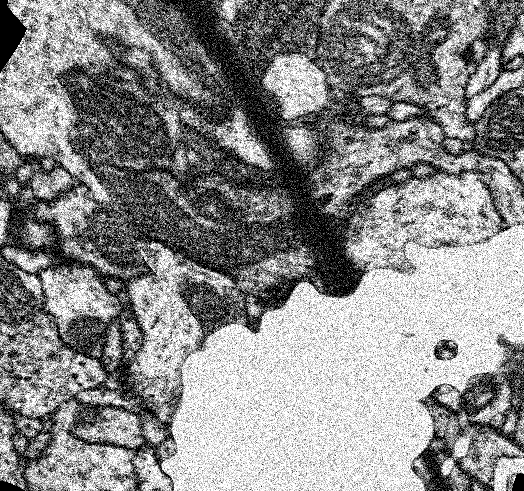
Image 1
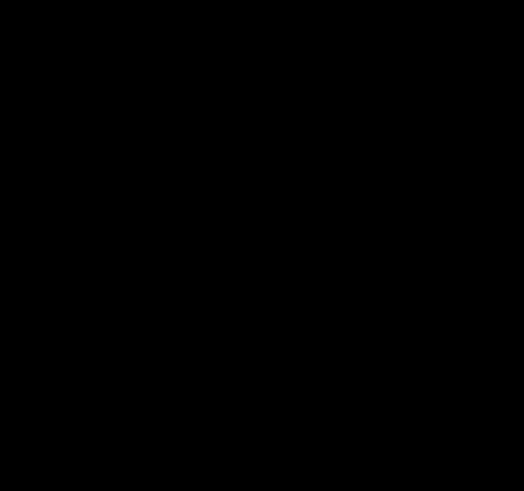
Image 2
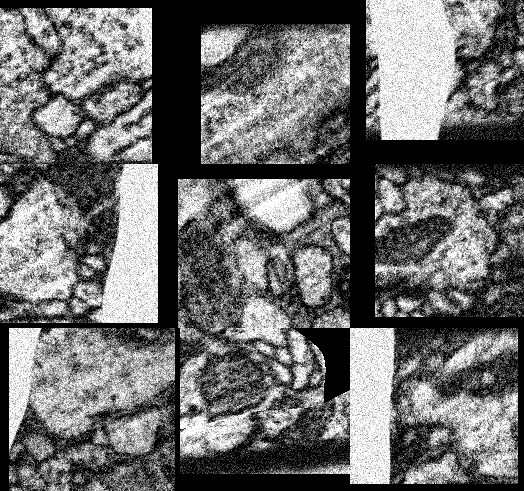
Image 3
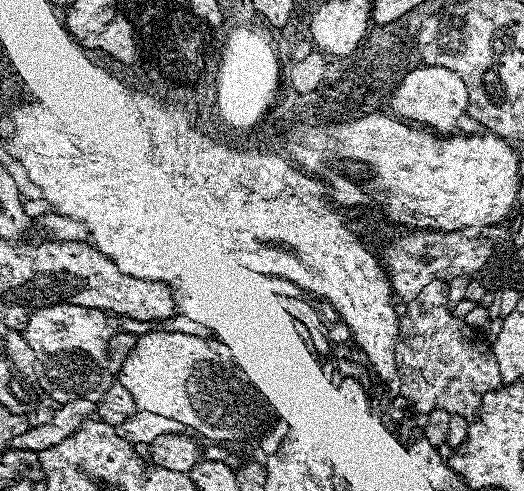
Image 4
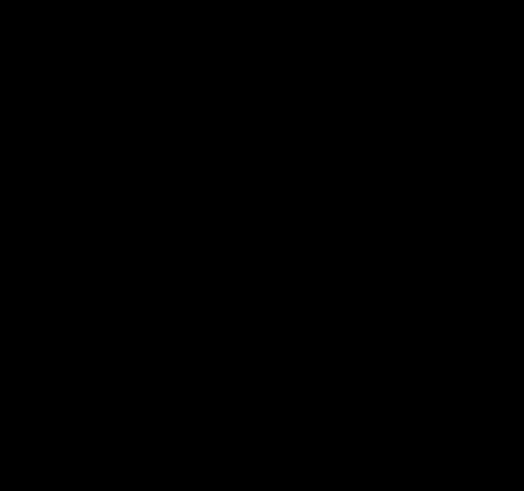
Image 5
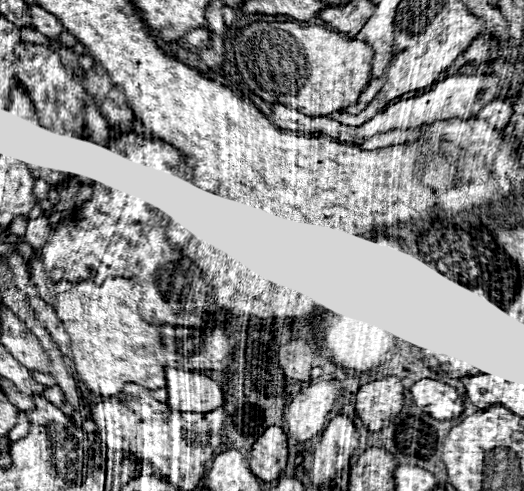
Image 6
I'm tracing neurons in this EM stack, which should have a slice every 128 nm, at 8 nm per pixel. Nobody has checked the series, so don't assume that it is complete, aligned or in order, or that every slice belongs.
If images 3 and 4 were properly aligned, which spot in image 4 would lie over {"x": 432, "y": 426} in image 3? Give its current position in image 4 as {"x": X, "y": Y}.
{"x": 325, "y": 239}

